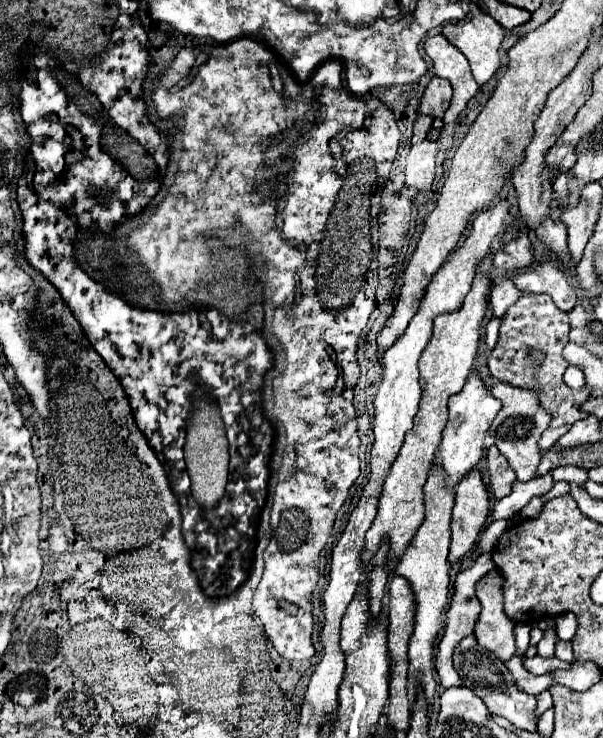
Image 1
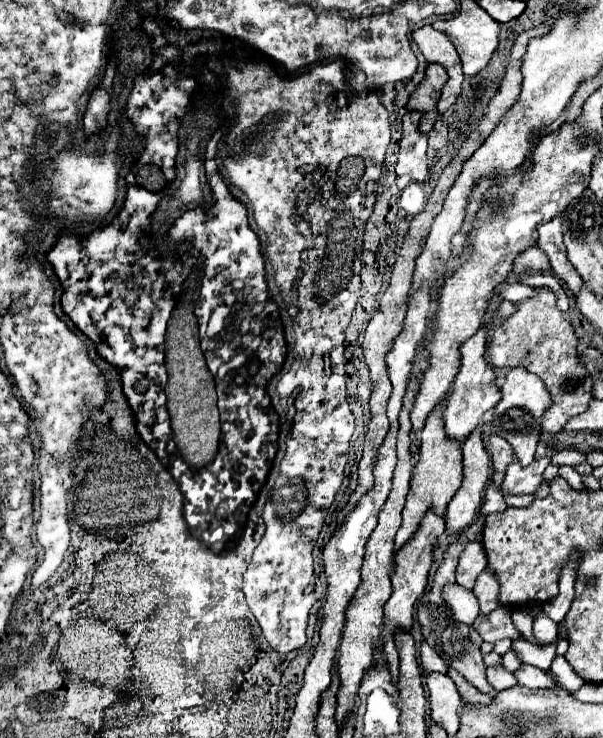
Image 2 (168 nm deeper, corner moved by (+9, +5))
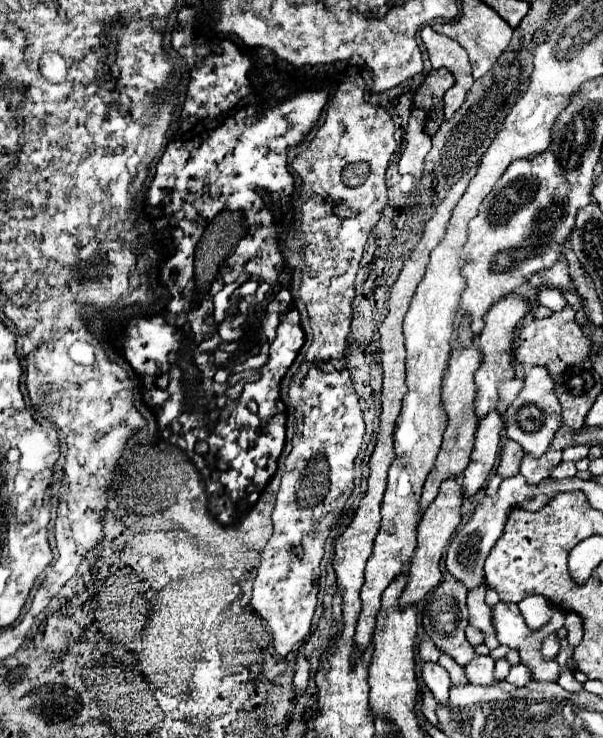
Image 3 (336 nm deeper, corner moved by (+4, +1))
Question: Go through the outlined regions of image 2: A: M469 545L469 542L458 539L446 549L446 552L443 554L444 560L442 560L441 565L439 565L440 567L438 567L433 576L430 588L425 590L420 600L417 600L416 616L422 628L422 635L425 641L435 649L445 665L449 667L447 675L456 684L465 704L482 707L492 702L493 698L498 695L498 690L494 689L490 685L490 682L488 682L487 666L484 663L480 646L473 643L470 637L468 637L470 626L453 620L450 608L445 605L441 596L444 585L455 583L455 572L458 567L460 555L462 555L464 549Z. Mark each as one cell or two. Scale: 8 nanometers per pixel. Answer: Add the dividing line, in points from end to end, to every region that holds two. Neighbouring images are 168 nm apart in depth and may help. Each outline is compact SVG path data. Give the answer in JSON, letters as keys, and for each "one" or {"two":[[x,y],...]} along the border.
{"A":{"two":[[449,668],[453,668],[469,684],[492,698]]}}

